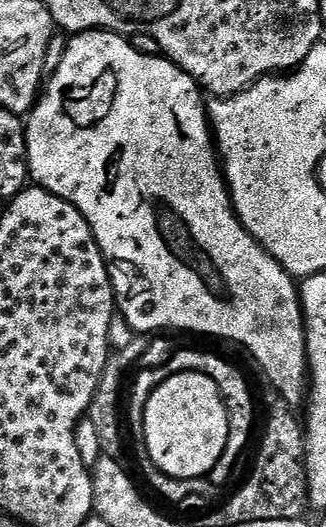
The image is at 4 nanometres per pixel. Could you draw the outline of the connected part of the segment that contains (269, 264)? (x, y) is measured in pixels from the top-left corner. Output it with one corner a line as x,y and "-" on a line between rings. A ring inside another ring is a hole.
86,30
83,34
74,35
70,41
71,43
68,44
67,51
63,54
63,59
59,62
59,67
57,67
55,71
53,71
54,69
50,71
49,77
46,79
45,85
42,87
35,105
31,107
30,114
26,115
25,118
25,125
27,127
27,163
31,169
29,175
30,181
34,183
36,187
43,187
49,191
49,193
52,193
53,196
60,197
61,200
75,205
77,211
81,212
81,215
88,221
89,228
92,229
93,236
100,246
100,252
103,253
105,262
111,265
111,283
115,289
118,313
128,322
136,335
151,336
154,335
154,330
192,330
195,334
212,334
215,338
228,338
229,341
236,342
239,346
244,346
244,348
255,357
256,364
267,373
268,380
275,385
275,390
279,393
278,397
282,399
282,401
288,402
292,408
302,407
309,394
309,371
307,369
307,332
303,329
303,306
299,303
299,286
297,285
296,279
291,277
291,274
286,268
282,266
276,258
269,256
269,252
265,252
265,248
261,248
259,241
244,228
241,220
235,214
235,209
231,203
231,193
227,190
227,179
223,177
221,163
213,141
209,110
205,102
203,106
205,94
199,83
196,82
195,79
190,78
180,66
173,64
169,59
160,55
142,54
137,48
131,46
130,41
128,41
124,35
115,34
112,30

